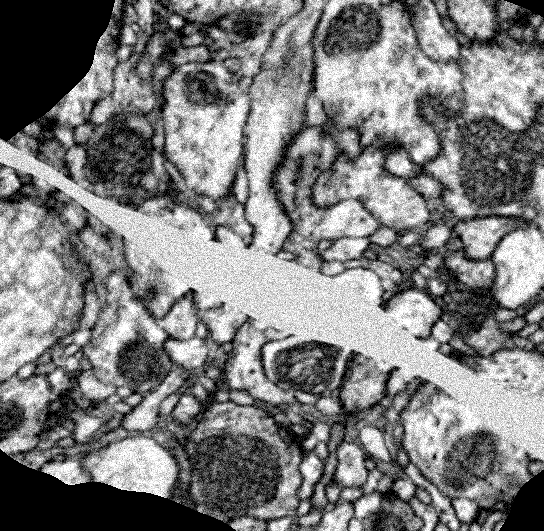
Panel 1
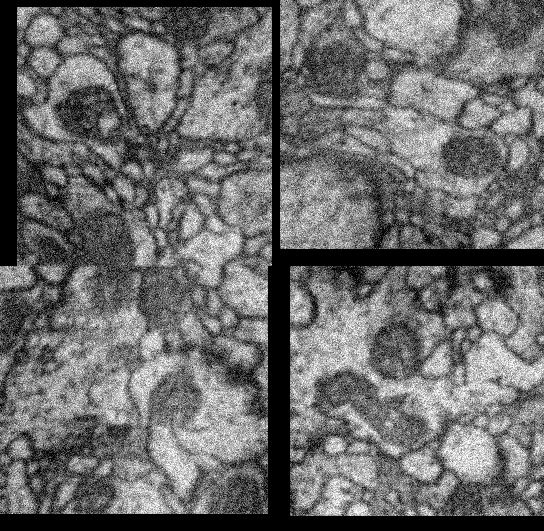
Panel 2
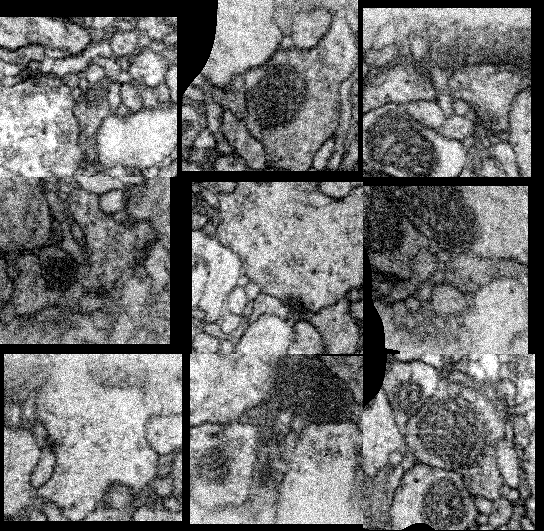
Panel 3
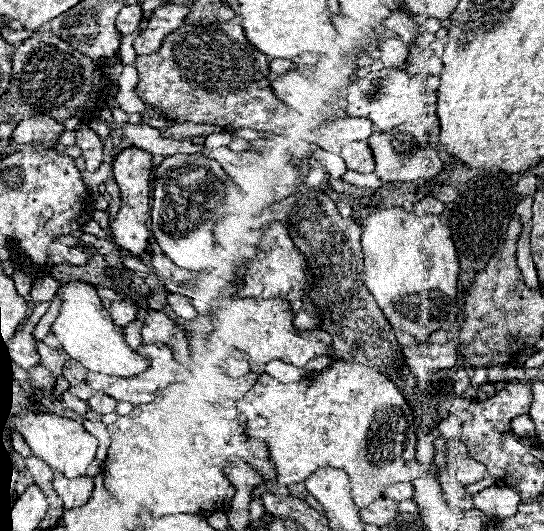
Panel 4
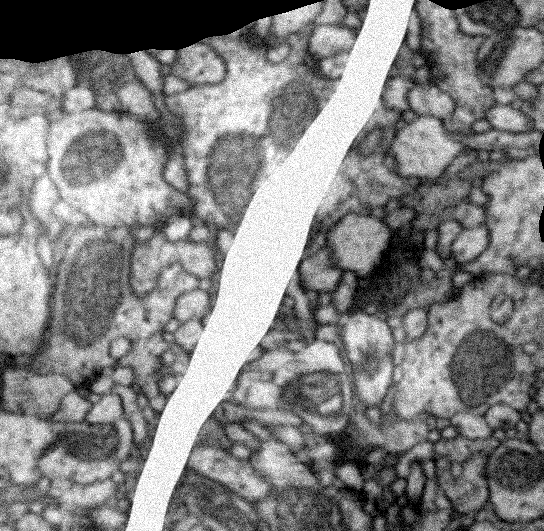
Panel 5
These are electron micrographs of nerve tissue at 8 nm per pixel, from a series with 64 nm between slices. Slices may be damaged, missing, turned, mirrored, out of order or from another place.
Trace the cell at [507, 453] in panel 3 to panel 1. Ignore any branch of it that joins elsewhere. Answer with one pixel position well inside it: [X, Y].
[405, 489]

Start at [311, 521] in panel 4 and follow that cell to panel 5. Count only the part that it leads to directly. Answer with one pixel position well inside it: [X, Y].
[198, 64]

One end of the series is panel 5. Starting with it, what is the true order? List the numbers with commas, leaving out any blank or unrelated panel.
5, 2, 1, 4, 3

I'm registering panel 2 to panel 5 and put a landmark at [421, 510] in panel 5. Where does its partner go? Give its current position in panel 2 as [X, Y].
[200, 233]

